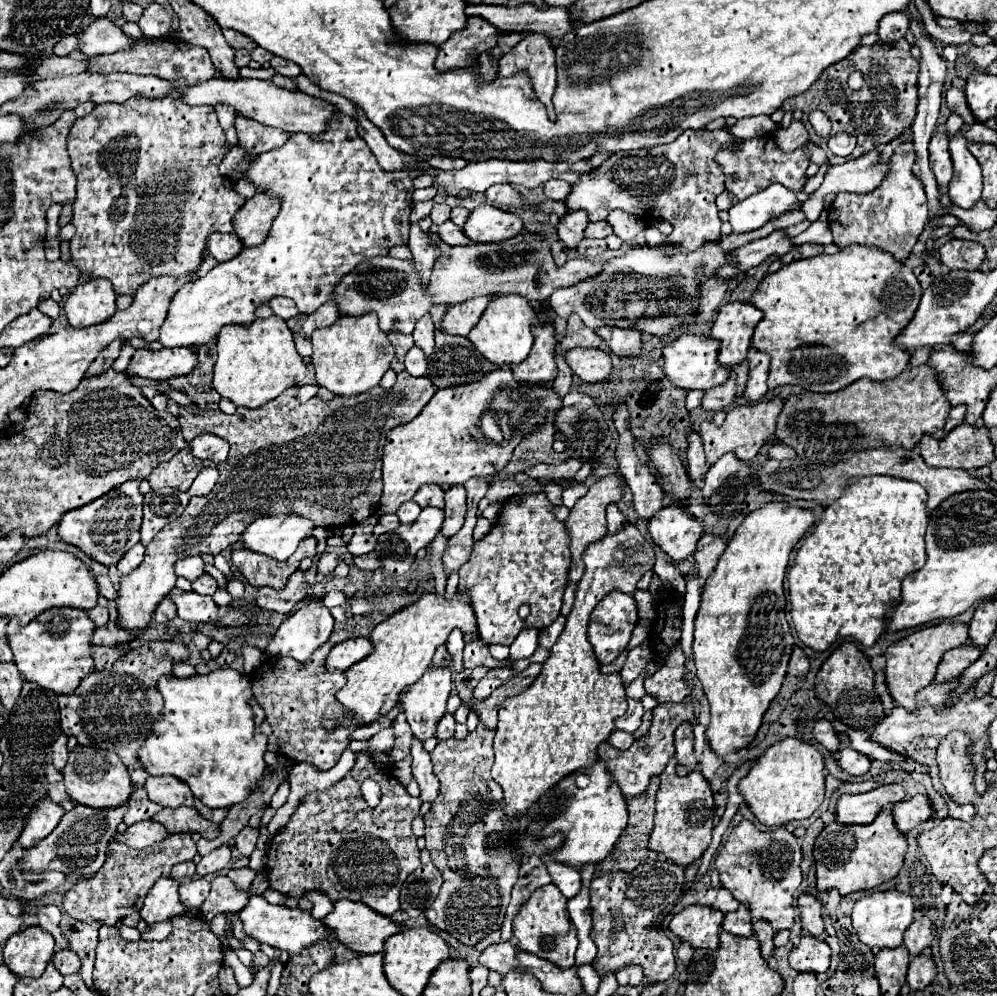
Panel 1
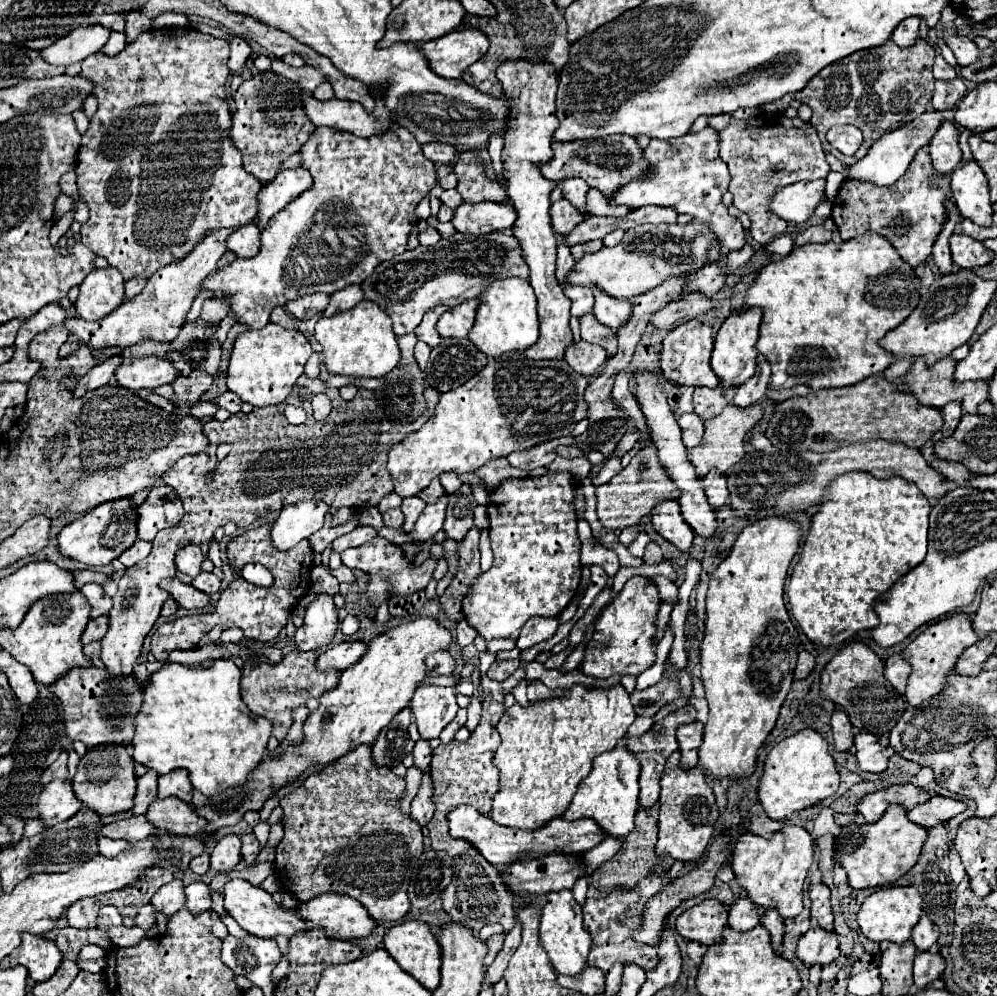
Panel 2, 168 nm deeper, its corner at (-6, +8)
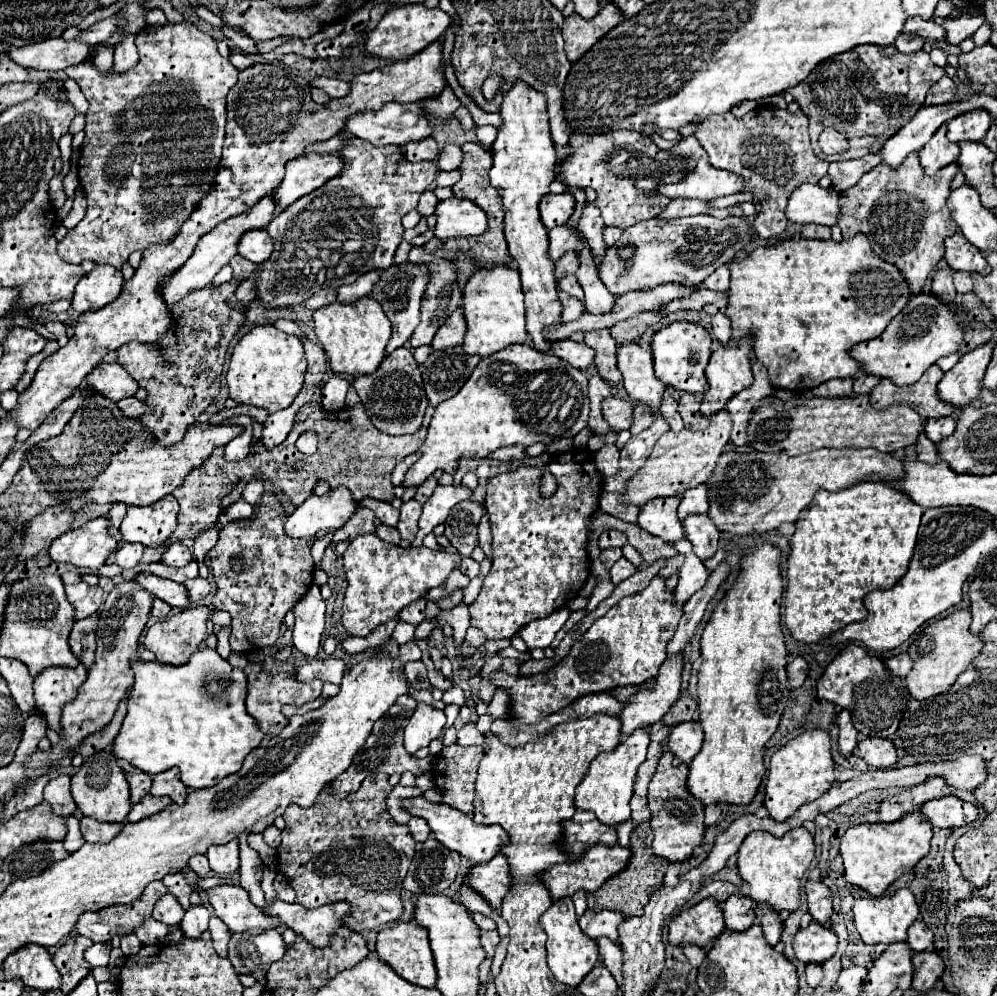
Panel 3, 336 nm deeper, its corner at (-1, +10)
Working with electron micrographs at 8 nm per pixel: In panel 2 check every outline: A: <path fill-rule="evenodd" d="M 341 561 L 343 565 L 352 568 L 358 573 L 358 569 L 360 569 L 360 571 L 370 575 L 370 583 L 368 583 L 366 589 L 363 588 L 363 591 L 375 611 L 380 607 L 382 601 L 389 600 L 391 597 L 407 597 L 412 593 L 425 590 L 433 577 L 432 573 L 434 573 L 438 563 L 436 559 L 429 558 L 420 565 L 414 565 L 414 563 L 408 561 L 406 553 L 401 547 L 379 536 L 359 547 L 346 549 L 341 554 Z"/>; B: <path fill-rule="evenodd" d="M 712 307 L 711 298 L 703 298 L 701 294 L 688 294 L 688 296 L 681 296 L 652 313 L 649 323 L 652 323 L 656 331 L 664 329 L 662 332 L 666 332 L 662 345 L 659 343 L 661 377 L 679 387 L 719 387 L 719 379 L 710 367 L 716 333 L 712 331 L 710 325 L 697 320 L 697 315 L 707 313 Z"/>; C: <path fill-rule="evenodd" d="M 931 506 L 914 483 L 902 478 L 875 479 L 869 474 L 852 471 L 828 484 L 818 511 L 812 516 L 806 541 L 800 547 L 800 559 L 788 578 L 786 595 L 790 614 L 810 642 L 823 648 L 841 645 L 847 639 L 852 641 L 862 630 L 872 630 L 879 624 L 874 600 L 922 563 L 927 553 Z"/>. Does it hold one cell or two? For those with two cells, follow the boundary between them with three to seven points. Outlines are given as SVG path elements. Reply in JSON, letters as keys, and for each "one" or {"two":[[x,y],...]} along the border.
{"A":"one","B":{"two":[[696,318],[682,320],[665,331]]},"C":"one"}

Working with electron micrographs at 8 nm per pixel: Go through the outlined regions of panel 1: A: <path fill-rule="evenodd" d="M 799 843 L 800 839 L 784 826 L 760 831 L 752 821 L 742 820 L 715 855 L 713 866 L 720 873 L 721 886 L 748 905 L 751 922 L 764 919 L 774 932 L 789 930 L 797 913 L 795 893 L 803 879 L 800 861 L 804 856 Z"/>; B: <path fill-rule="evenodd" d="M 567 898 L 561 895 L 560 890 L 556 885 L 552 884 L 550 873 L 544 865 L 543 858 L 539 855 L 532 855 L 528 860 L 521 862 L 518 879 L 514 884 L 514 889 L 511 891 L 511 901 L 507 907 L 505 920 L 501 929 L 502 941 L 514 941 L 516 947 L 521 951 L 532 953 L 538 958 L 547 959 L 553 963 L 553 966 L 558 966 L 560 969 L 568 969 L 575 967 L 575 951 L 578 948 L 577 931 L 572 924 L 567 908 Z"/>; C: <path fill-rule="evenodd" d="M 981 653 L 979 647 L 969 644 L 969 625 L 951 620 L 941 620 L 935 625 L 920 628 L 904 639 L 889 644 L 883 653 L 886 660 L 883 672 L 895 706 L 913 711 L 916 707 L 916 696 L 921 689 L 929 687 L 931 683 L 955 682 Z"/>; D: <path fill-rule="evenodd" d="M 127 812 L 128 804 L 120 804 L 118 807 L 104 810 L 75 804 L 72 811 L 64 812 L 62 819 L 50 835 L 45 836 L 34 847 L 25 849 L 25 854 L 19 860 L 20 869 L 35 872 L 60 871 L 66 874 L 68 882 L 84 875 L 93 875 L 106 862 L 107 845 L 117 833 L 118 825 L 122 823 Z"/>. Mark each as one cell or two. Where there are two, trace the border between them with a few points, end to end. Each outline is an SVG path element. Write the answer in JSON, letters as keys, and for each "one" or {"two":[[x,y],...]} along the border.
{"A":"one","B":{"two":[[551,883],[549,882],[534,888],[518,906],[511,919],[513,940]]},"C":{"two":[[968,644],[964,643],[954,646],[941,657],[935,668],[933,682]]},"D":"one"}

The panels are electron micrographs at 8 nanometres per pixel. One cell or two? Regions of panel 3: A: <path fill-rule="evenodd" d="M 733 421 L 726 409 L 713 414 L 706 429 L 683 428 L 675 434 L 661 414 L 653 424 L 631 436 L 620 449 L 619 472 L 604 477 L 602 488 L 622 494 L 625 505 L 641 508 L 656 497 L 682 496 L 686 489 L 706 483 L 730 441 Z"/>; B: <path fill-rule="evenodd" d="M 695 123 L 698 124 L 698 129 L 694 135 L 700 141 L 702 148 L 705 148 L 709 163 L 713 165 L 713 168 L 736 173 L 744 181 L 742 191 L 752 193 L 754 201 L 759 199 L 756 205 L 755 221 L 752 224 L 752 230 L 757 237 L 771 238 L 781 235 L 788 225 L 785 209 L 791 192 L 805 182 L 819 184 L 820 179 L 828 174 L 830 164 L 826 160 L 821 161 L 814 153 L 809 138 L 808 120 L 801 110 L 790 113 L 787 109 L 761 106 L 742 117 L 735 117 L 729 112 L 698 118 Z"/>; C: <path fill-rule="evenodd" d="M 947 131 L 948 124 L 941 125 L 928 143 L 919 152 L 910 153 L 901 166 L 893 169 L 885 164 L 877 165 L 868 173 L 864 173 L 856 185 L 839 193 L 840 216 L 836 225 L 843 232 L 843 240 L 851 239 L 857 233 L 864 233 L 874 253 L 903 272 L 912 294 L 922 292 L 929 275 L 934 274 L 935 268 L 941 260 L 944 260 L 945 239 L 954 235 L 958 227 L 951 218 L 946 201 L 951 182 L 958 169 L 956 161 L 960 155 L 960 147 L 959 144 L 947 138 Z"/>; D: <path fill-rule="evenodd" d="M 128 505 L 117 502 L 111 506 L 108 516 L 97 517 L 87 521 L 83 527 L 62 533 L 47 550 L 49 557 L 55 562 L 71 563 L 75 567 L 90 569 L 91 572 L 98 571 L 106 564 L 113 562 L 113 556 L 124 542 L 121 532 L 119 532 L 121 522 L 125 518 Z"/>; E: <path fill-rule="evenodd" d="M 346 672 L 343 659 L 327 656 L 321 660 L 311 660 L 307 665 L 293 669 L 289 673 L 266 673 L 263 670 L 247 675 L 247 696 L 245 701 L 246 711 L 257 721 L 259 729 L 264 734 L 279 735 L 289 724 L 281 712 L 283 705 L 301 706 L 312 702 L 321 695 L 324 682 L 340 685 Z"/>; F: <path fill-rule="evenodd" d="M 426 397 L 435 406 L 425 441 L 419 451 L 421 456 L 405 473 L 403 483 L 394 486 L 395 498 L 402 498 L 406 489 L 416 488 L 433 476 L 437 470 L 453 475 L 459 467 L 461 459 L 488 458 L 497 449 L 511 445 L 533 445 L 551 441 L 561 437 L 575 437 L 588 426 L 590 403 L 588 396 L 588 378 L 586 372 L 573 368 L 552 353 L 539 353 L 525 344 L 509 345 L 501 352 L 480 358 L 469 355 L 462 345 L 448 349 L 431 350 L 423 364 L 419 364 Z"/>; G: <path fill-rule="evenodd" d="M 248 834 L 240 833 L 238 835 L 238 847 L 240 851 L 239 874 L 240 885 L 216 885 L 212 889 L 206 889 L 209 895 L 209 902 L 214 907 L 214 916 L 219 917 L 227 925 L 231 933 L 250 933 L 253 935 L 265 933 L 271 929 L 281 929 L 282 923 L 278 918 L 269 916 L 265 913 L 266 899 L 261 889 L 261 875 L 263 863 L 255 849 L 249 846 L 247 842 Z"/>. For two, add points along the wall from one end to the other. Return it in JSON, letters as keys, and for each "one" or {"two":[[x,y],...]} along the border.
{"A":{"two":[[669,431],[667,430],[654,443],[652,451],[626,481],[621,493]]},"B":"one","C":{"two":[[918,152],[920,166],[929,175],[934,174],[946,164],[955,162]]},"D":{"two":[[108,516],[108,531],[120,543]]},"E":{"two":[[296,670],[296,678],[298,680],[308,682],[316,678],[323,682]]},"F":{"two":[[480,358],[472,373],[457,392],[441,400],[435,406]]},"G":{"two":[[239,886],[242,886],[248,892],[249,898],[255,904],[263,908]]}}

